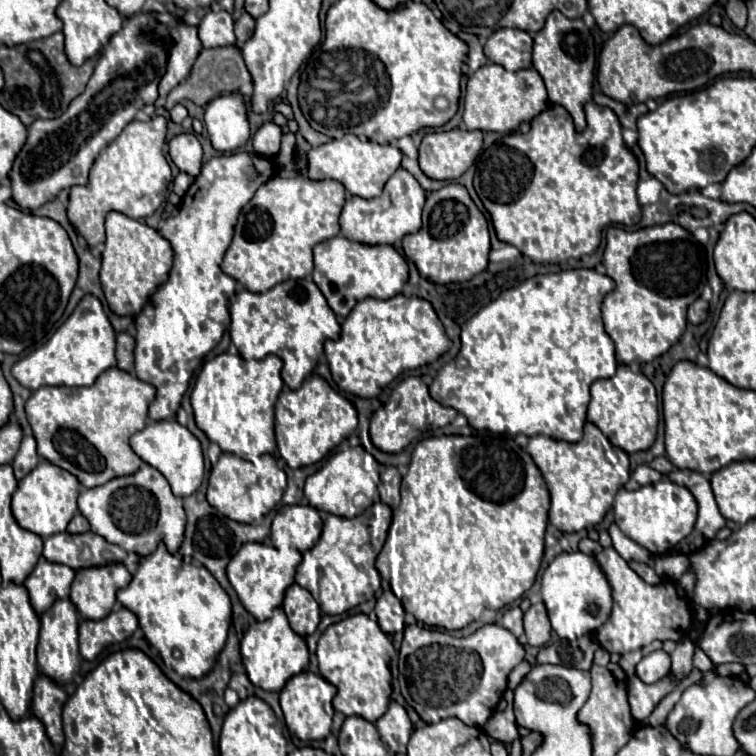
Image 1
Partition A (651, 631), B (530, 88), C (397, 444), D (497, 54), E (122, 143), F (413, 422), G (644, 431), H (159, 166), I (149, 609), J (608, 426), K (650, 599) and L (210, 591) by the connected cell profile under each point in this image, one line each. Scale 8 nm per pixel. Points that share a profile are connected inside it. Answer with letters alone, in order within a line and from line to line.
A K
B
C F
D
E H
G J
I L

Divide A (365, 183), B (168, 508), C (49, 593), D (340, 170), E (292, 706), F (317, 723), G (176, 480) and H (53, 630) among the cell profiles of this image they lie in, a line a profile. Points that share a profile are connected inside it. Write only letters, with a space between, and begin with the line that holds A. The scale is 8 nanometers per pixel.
A D
B
C
E F
G
H

